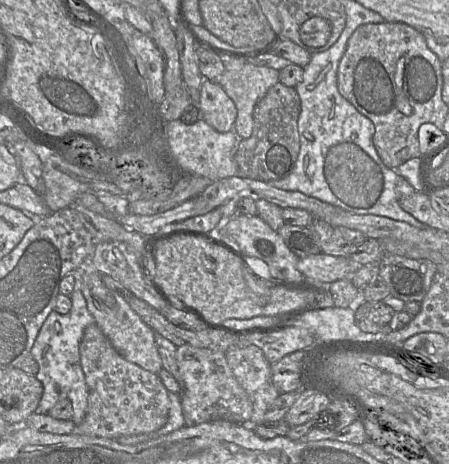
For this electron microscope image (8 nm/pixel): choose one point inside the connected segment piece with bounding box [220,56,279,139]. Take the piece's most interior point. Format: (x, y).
(245, 83)

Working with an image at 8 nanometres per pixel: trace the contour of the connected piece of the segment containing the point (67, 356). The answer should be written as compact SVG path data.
M74 289L70 297L71 311L68 314L60 314L53 310L49 314L34 342L31 355L39 365L36 377L44 387L35 413L46 414L59 400L68 398L73 408L71 420L78 426L85 419L89 400L89 389L81 366L80 342L84 330L95 323L95 318L87 308L87 302L81 289Z

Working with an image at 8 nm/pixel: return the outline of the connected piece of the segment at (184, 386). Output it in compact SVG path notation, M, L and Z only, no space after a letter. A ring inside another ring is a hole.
M183 344L176 349L176 360L181 376L180 402L185 426L216 420L250 425L252 402L230 369L225 352Z

